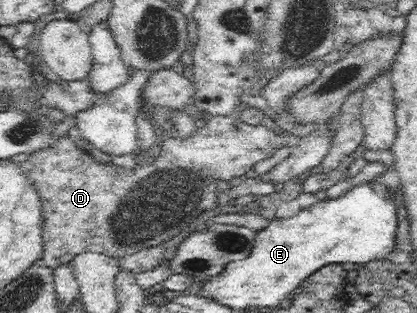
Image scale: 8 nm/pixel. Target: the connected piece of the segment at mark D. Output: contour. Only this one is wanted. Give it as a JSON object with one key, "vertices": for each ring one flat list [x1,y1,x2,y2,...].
{"vertices":[[215,115,188,139,164,137,160,153,153,164,125,169,111,162,98,159,86,150,77,147,69,135,63,135,47,148,32,152,20,163,21,170,34,181,42,204,42,233,44,251,41,262,55,269,71,262,78,254,101,253,120,259,135,254,143,248,161,245,185,232,189,224,205,210,219,206,219,180,228,182,245,174,260,160,271,157,283,144,283,131,275,132,260,125,245,124,238,116]]}

